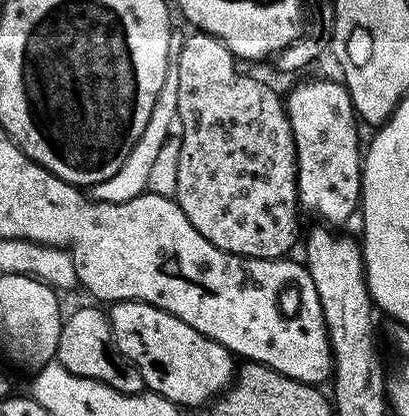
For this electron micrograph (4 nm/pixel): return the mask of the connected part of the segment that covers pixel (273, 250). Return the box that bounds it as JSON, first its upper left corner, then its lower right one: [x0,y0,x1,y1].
[175,30,302,260]

